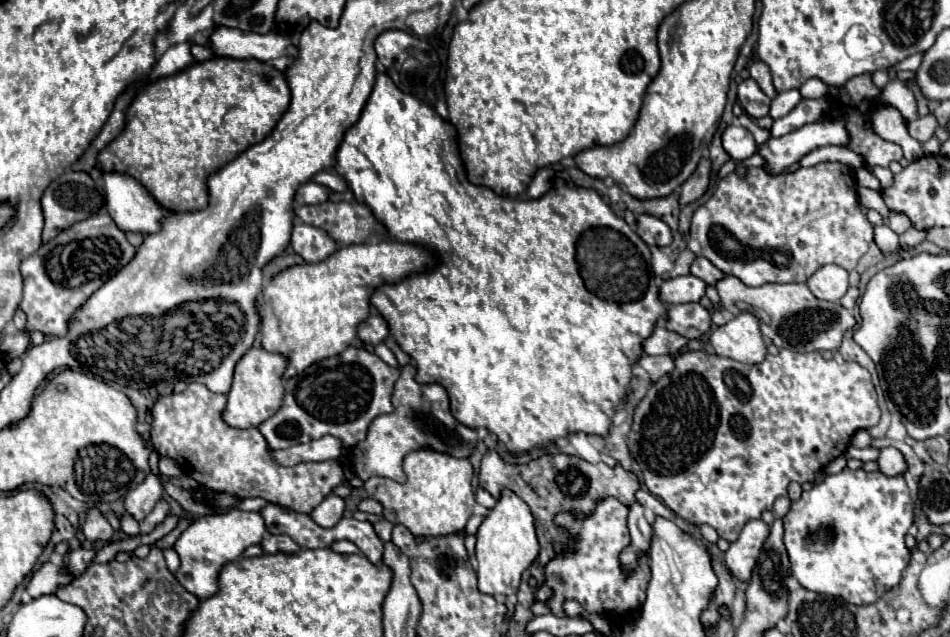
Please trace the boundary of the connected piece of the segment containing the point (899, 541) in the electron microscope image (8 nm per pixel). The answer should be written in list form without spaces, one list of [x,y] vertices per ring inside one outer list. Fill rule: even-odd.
[[[844,468],[838,474],[826,476],[822,482],[808,486],[802,498],[792,502],[790,512],[784,516],[784,544],[790,556],[792,576],[806,588],[824,596],[844,598],[856,606],[874,604],[882,594],[894,588],[902,570],[908,566],[912,552],[906,548],[904,536],[914,522],[912,498],[904,476],[888,478],[876,472]]]

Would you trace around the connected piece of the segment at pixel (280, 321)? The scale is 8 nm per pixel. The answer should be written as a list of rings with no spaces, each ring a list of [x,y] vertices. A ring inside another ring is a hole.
[[[380,240],[380,242],[372,242],[372,244],[366,244],[366,242],[364,242],[364,244],[340,246],[334,254],[330,254],[330,256],[328,256],[326,260],[322,260],[322,262],[290,266],[290,268],[278,272],[276,276],[272,276],[270,282],[264,286],[264,290],[262,290],[260,296],[258,296],[256,308],[258,308],[258,316],[260,316],[260,336],[262,336],[262,338],[260,338],[260,348],[264,348],[266,352],[280,354],[280,356],[288,362],[288,368],[286,368],[286,372],[284,372],[284,376],[282,376],[284,380],[288,380],[288,378],[300,374],[302,370],[306,370],[310,364],[314,364],[314,362],[318,362],[318,360],[324,360],[324,358],[330,358],[330,356],[342,354],[342,352],[344,352],[344,350],[354,342],[358,324],[360,324],[364,318],[368,318],[368,314],[370,314],[370,296],[372,296],[372,292],[376,290],[376,286],[384,284],[384,282],[388,282],[388,284],[392,284],[392,282],[400,282],[400,280],[406,278],[408,274],[412,274],[412,272],[420,272],[422,268],[428,268],[428,266],[432,266],[432,264],[434,264],[434,256],[432,256],[426,248],[422,248],[422,246],[416,246],[416,244],[402,244],[402,242],[394,242],[394,240]]]

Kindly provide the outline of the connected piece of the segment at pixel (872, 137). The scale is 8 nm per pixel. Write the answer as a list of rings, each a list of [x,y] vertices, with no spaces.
[[[862,74],[862,76],[856,76],[852,80],[848,80],[844,84],[844,92],[840,92],[834,100],[832,100],[832,110],[830,110],[830,118],[840,118],[840,116],[846,116],[848,118],[848,134],[850,134],[850,142],[848,142],[848,148],[862,154],[864,160],[866,160],[866,168],[872,170],[874,166],[888,166],[892,160],[900,160],[902,158],[902,148],[894,142],[888,142],[888,140],[882,140],[880,136],[874,134],[872,130],[872,124],[870,124],[870,108],[874,108],[876,104],[870,104],[876,100],[876,96],[880,94],[880,88],[876,88],[870,80],[870,74]]]

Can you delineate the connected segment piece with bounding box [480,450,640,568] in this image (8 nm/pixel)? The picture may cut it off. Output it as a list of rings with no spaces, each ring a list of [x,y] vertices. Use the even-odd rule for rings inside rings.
[[[488,450],[482,458],[480,486],[486,488],[494,498],[500,496],[502,488],[510,488],[530,506],[536,520],[534,522],[536,534],[540,540],[540,554],[536,560],[540,568],[544,568],[552,556],[556,556],[558,552],[564,552],[570,542],[568,532],[560,530],[552,522],[560,510],[590,514],[596,506],[596,500],[606,496],[614,496],[622,504],[630,506],[632,502],[636,502],[634,492],[640,488],[638,478],[632,472],[624,470],[620,464],[610,468],[604,462],[590,464],[578,456],[568,456],[568,454],[546,454],[542,458],[530,460],[528,464],[508,464],[502,460],[502,456],[496,450]]]

